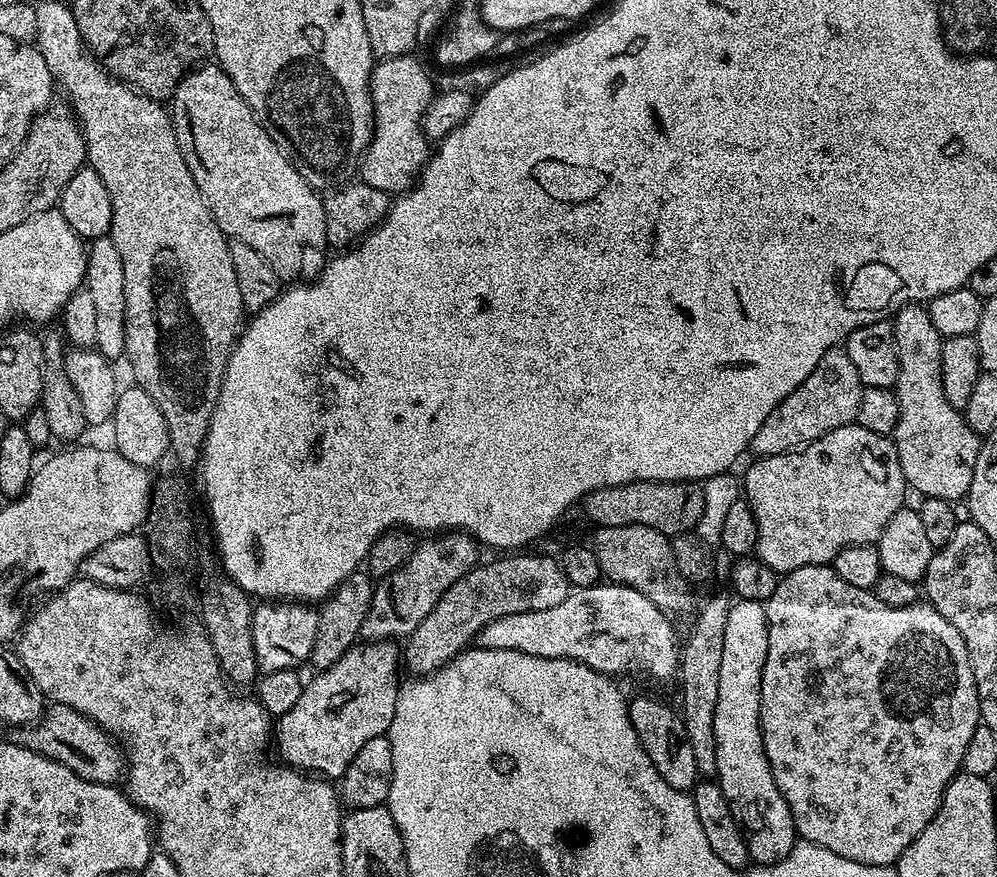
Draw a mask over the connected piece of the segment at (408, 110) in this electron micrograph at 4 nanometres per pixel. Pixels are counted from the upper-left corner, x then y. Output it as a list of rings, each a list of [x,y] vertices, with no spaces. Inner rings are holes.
[[[412,54],[386,56],[372,66],[372,141],[358,161],[358,176],[363,183],[389,194],[403,194],[417,183],[430,155],[430,141],[424,135],[424,115],[434,95],[434,76],[416,58]]]

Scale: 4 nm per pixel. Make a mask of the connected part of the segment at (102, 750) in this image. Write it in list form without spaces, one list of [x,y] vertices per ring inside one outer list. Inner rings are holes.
[[[49,703],[36,723],[13,727],[11,732],[11,743],[20,744],[32,752],[42,754],[66,766],[66,770],[74,770],[74,774],[78,774],[78,778],[86,778],[86,782],[115,785],[125,775],[123,748],[106,730],[102,730],[90,718],[74,710],[74,706]]]

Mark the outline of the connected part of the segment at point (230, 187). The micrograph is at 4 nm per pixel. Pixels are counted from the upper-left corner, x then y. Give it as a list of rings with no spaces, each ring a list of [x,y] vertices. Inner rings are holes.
[[[201,63],[180,79],[180,85],[178,85],[170,97],[170,115],[172,117],[172,129],[176,131],[176,141],[184,155],[186,166],[198,186],[198,190],[202,194],[202,198],[206,202],[214,222],[218,222],[218,226],[224,231],[225,236],[232,240],[246,242],[246,246],[250,246],[258,254],[262,254],[262,258],[266,258],[266,262],[274,269],[277,276],[281,278],[287,277],[286,275],[292,276],[295,272],[302,271],[304,268],[304,248],[316,248],[319,244],[323,245],[325,243],[326,218],[324,217],[324,202],[321,193],[309,186],[306,178],[302,178],[302,174],[298,174],[298,170],[288,161],[288,157],[276,145],[274,138],[270,138],[268,131],[258,122],[258,118],[252,113],[250,106],[242,98],[242,94],[238,94],[234,82],[230,82],[230,78],[225,74],[219,63]]]

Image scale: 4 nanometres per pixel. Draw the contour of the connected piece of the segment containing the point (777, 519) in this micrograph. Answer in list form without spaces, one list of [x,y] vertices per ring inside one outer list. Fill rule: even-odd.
[[[847,424],[841,428],[830,430],[822,438],[814,441],[813,444],[806,444],[802,448],[797,448],[794,452],[783,452],[777,456],[761,456],[753,459],[753,461],[753,464],[748,468],[748,473],[744,476],[742,496],[743,499],[747,500],[750,510],[754,514],[754,522],[758,522],[755,555],[766,566],[773,568],[777,574],[793,572],[802,566],[810,566],[811,564],[831,565],[833,558],[838,554],[838,550],[842,550],[846,546],[854,544],[875,545],[882,534],[882,530],[886,530],[886,522],[890,522],[890,518],[894,518],[896,511],[905,507],[906,504],[906,500],[904,500],[906,485],[902,474],[902,466],[898,462],[895,443],[887,436],[879,436],[870,430],[866,430],[861,424]]]

